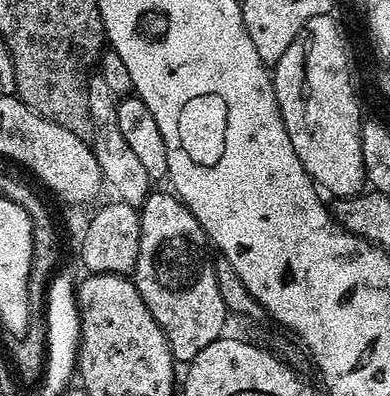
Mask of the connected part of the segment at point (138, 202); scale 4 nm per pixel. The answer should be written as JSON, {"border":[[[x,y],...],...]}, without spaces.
{"border":[[[100,72],[93,73],[87,79],[86,91],[88,92],[89,116],[93,122],[94,137],[90,143],[100,164],[103,181],[116,192],[115,197],[134,209],[139,209],[145,202],[145,198],[152,192],[152,179],[141,166],[137,155],[126,143],[120,131],[118,110],[118,96],[112,92],[108,82],[104,80]]]}

